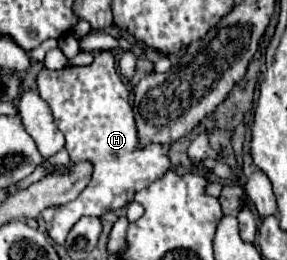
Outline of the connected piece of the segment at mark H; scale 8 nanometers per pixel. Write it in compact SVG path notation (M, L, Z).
M97 51L93 63L87 67L69 65L59 71L41 69L37 87L41 97L49 103L59 131L65 135L65 149L71 165L81 161L89 161L93 165L93 177L77 199L49 207L41 213L51 239L63 243L79 217L103 217L109 211L123 209L129 201L133 201L137 191L163 177L171 163L163 145L153 143L141 149L135 127L135 111L129 105L129 87L117 69L113 53Z

